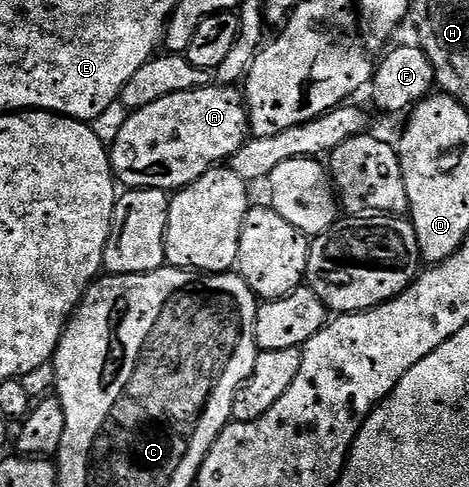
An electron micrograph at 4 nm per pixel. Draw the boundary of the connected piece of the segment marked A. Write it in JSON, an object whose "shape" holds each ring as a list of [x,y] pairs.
{"shape":[[[213,83],[190,93],[166,95],[158,103],[150,103],[129,112],[118,139],[110,143],[112,175],[128,189],[163,189],[175,191],[192,185],[209,169],[227,162],[249,140],[248,106],[244,94],[236,85]]]}

